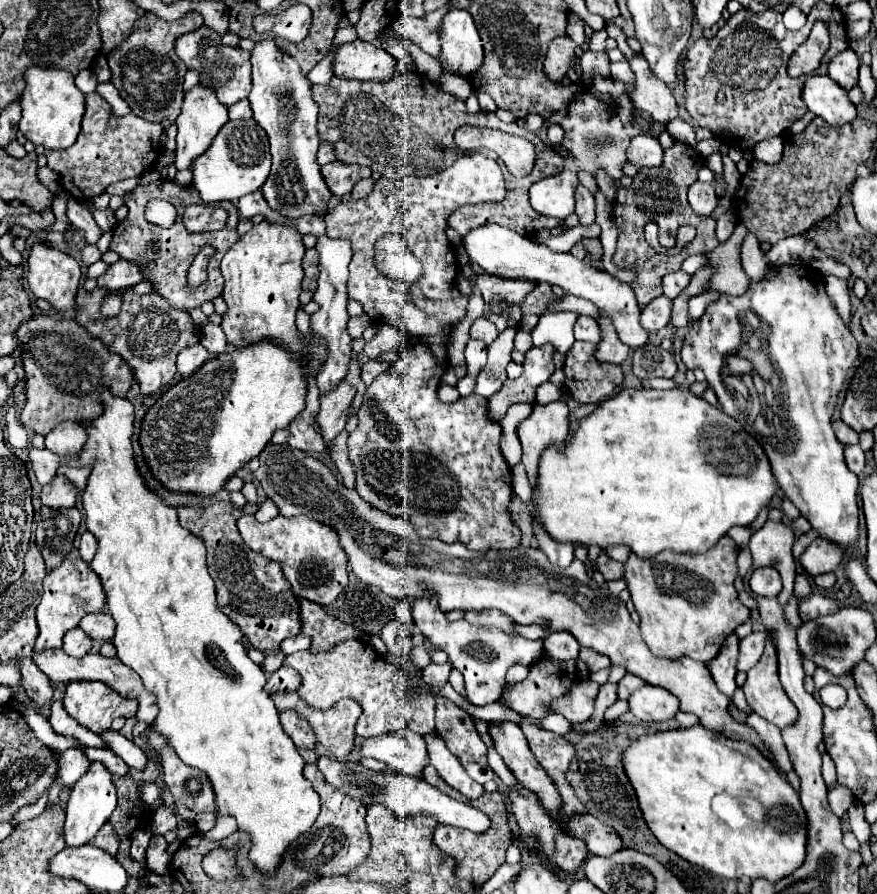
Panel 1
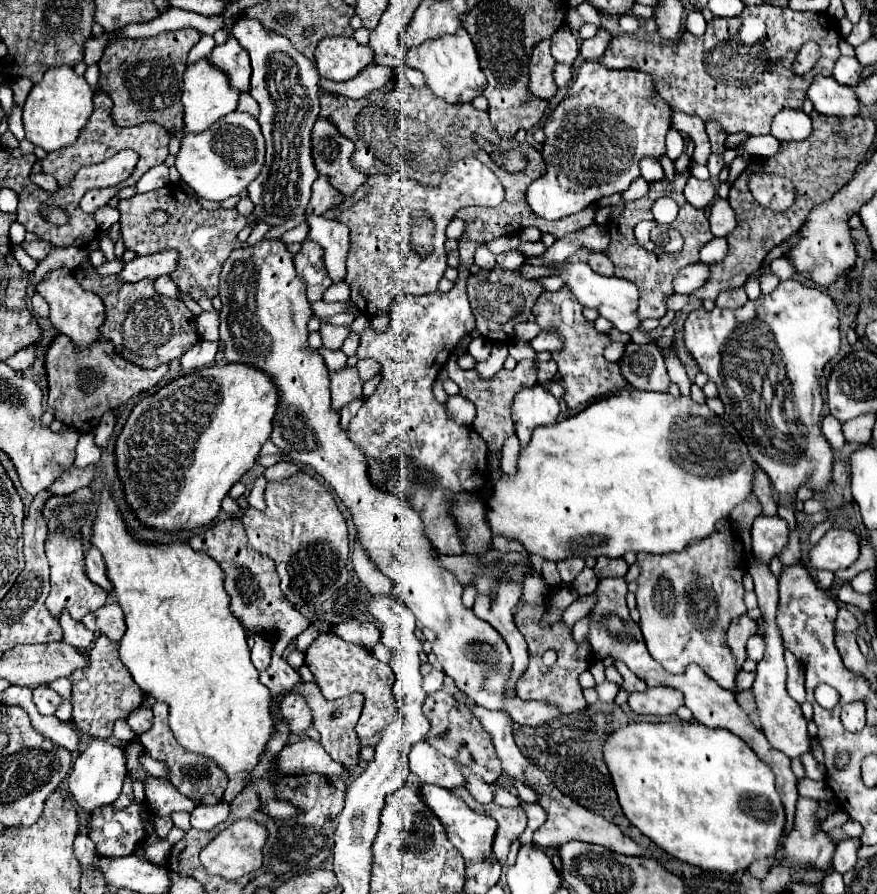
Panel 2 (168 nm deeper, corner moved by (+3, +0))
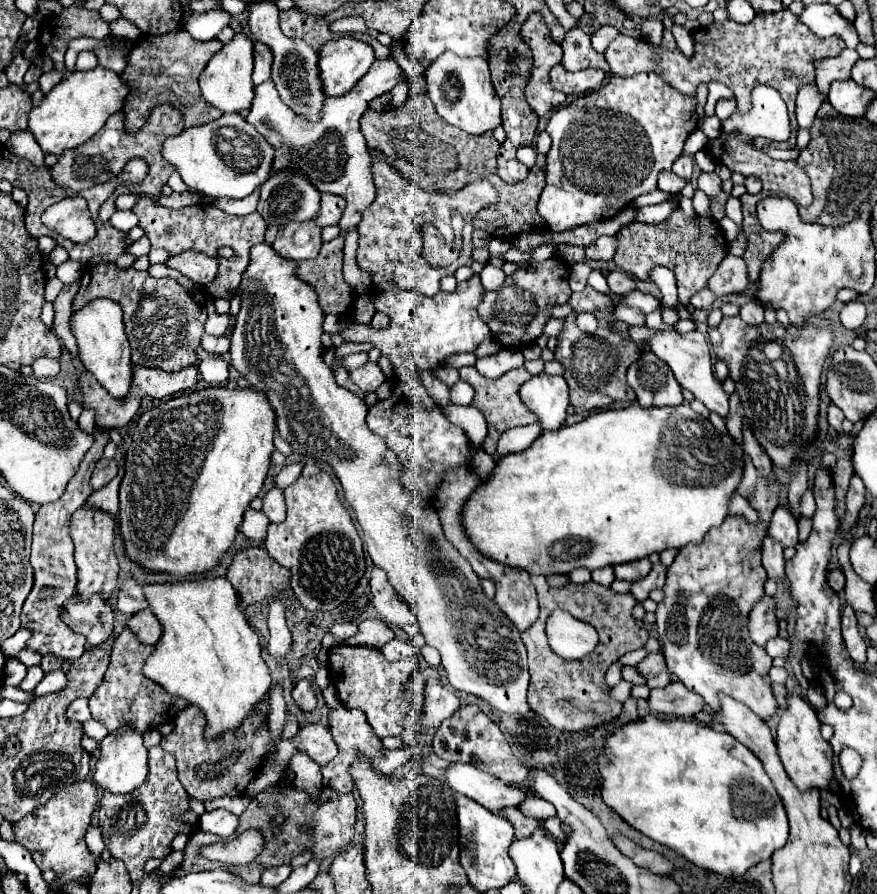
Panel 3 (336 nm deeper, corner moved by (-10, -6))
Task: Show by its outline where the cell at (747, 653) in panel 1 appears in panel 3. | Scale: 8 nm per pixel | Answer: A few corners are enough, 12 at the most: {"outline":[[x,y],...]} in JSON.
{"outline":[[772,638],[766,652],[772,658],[786,658],[790,642],[786,638]]}

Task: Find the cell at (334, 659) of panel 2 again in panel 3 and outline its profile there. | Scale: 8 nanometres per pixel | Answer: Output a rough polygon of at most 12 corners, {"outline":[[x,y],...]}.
{"outline":[[334,646],[330,680],[378,738],[400,736],[418,666],[368,646]]}

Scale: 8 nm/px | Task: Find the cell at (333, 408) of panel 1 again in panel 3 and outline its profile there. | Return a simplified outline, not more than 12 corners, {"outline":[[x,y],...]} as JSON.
{"outline":[[366,362],[350,374],[364,392],[374,392],[386,380],[380,366]]}

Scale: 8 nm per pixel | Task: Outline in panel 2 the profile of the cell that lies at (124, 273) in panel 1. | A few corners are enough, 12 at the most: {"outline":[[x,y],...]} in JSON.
{"outline":[[179,252],[139,256],[123,264],[119,278],[139,282],[171,274]]}

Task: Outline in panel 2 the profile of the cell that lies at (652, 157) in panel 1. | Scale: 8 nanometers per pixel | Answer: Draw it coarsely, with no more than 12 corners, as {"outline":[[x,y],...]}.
{"outline":[[655,158],[639,161],[647,182],[663,180],[663,168]]}

